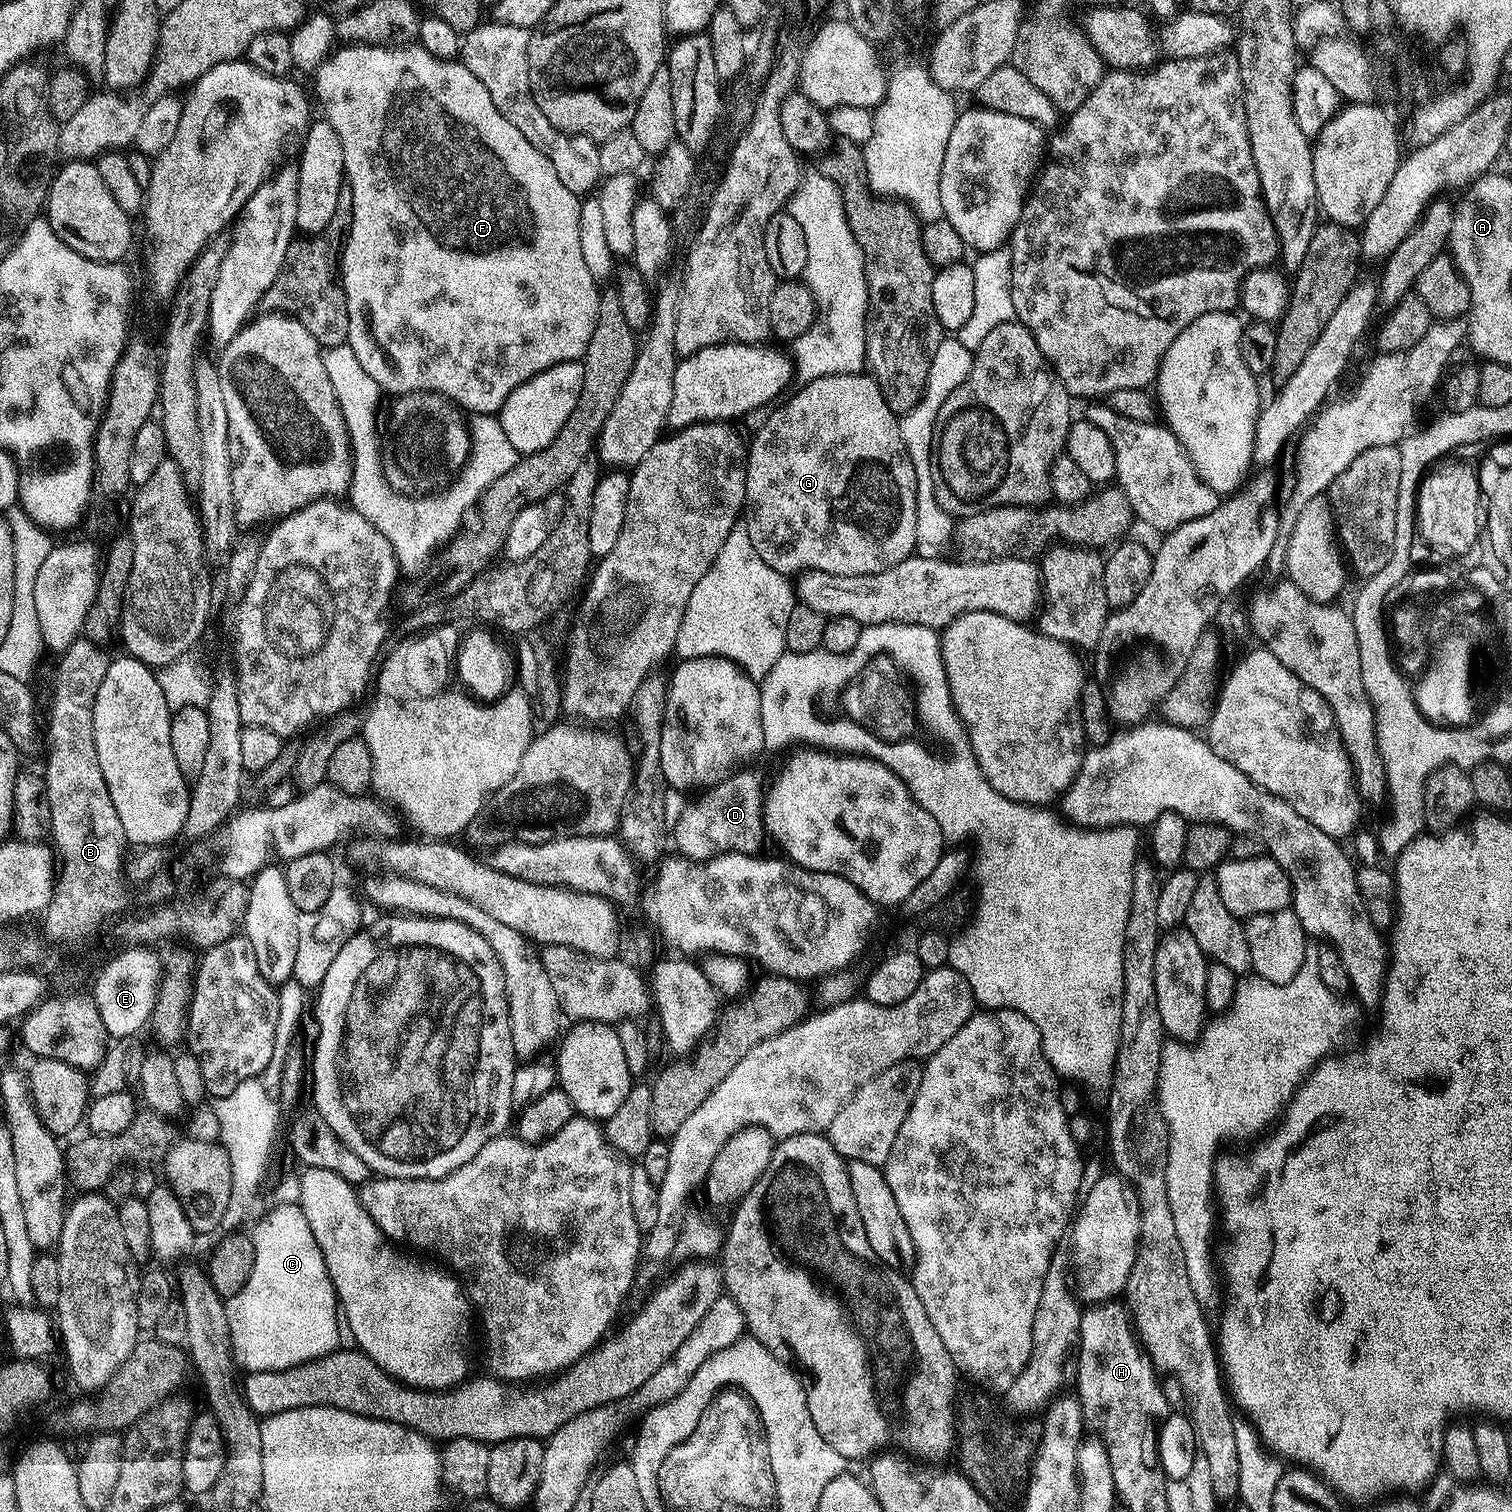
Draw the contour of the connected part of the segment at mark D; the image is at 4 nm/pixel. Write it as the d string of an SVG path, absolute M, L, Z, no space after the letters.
M749 770L735 772L730 778L714 787L701 791L693 804L688 804L676 820L676 829L671 829L670 836L676 839L675 851L690 860L707 860L709 856L721 856L723 852L746 852L756 854L760 849L762 837L762 784Z

